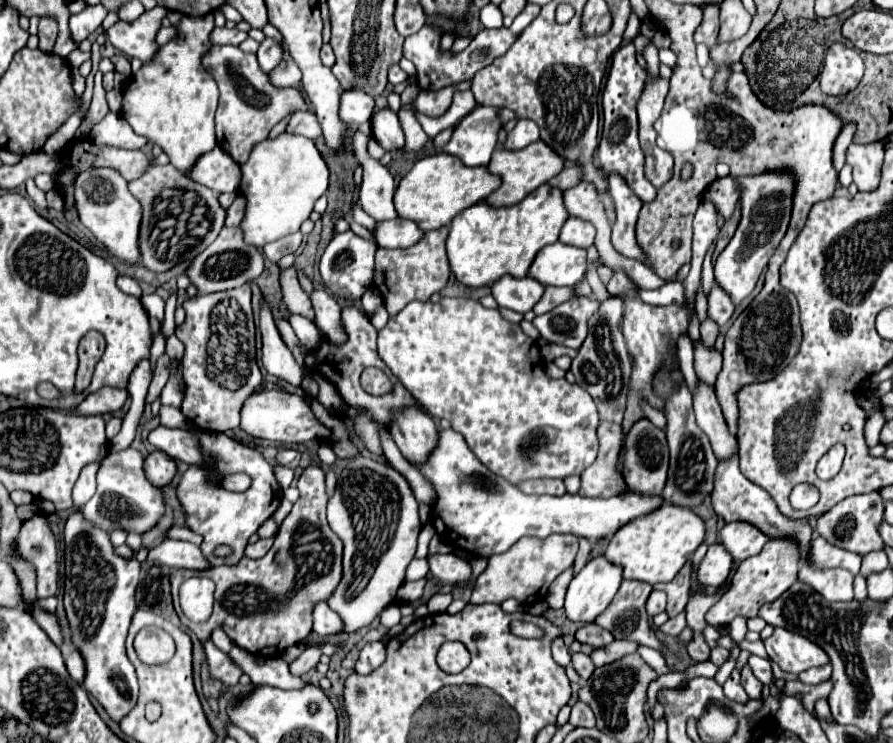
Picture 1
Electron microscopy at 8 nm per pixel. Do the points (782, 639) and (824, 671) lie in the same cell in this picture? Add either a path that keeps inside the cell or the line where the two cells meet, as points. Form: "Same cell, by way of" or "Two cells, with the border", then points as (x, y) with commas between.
Two cells, with the border (798, 675), (800, 674), (800, 672), (803, 672), (808, 668), (820, 667), (824, 664), (830, 663)

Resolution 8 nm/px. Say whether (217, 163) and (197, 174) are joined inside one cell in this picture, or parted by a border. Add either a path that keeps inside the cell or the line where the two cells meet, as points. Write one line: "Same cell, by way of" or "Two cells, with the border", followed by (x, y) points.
Same cell, by way of (206, 163)

